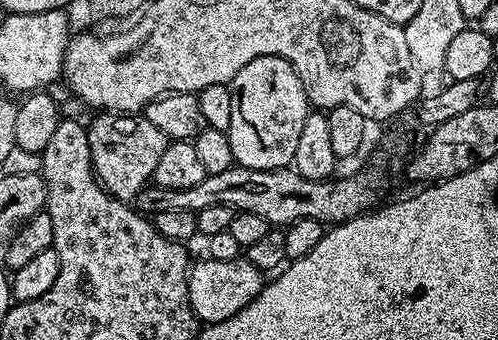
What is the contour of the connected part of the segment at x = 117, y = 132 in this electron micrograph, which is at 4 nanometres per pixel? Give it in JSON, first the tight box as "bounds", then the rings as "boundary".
{"bounds":[87,111,170,202],"boundary":[[[101,111],[94,117],[97,118],[87,125],[94,178],[118,201],[132,202],[139,191],[152,182],[155,167],[163,151],[167,151],[170,140],[163,135],[163,131],[147,123],[144,115]]]}

